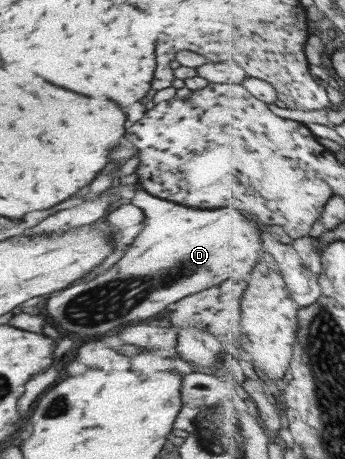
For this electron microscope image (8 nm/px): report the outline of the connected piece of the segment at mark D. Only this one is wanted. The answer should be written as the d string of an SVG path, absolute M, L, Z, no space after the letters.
M135 190L129 195L131 204L143 210L145 221L143 229L135 237L117 263L114 263L109 271L101 275L69 287L61 291L57 297L51 297L47 301L47 313L55 317L55 323L77 335L107 335L109 331L121 329L127 323L137 321L155 321L158 317L168 313L171 303L175 303L183 297L205 291L214 285L224 281L250 280L254 268L260 263L263 250L263 233L256 221L244 214L240 209L197 209L190 208L174 201L167 201L155 197L145 190Z

